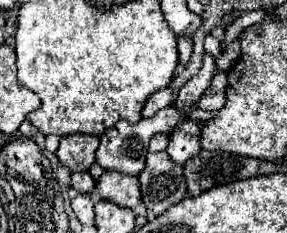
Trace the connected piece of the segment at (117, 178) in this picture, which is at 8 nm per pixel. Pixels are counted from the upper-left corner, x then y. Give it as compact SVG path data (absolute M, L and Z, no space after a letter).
M105 170L97 180L97 194L103 200L111 200L123 208L135 208L141 204L139 178L121 174L115 170Z

